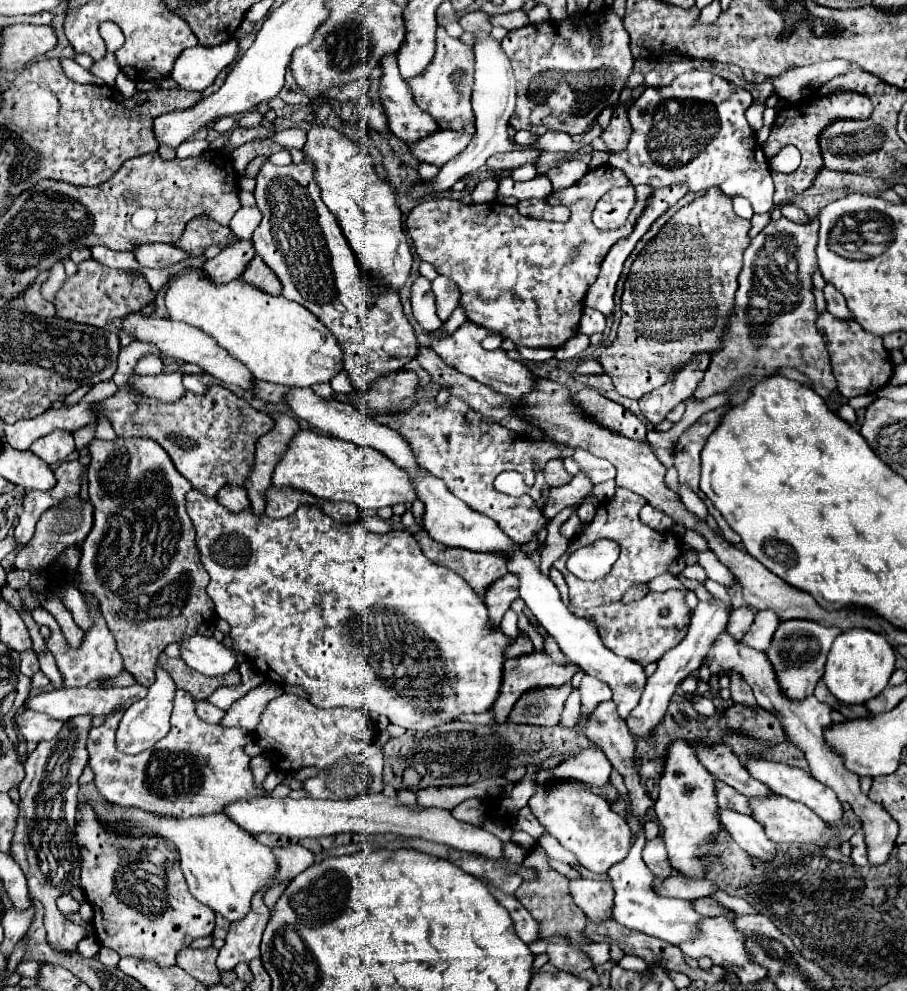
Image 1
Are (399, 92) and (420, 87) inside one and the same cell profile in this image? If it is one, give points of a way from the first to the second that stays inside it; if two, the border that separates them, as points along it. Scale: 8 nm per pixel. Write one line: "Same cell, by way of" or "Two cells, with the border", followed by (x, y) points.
Two cells, with the border (406, 80), (413, 94), (414, 102), (423, 111), (429, 113), (437, 121), (440, 128)

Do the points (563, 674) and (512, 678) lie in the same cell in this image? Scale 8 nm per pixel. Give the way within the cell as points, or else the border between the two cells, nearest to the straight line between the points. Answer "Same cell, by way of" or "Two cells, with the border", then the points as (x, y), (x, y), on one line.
Same cell, by way of (537, 679)

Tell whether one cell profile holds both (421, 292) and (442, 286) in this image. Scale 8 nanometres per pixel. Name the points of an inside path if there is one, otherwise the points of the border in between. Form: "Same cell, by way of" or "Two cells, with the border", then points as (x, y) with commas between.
Two cells, with the border (432, 282), (431, 287), (436, 297), (436, 312), (439, 316), (439, 319), (441, 319), (441, 321), (444, 322)

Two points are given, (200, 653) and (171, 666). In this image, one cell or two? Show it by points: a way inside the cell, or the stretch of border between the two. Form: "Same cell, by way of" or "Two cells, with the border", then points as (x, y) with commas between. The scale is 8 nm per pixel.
Two cells, with the border (181, 658), (191, 669), (207, 675), (207, 677), (220, 677), (228, 675), (231, 671), (239, 670)

